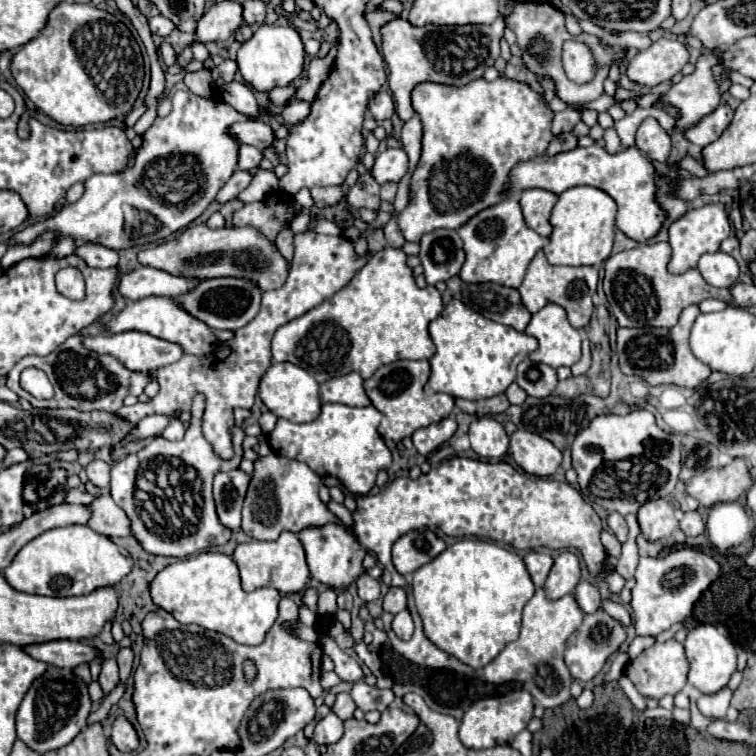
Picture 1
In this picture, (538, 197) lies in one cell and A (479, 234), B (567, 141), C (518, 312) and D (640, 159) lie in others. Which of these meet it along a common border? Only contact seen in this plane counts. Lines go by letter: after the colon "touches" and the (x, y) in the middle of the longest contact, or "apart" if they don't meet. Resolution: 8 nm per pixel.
A: touches (526, 222)
B: apart
C: apart
D: touches (540, 188)

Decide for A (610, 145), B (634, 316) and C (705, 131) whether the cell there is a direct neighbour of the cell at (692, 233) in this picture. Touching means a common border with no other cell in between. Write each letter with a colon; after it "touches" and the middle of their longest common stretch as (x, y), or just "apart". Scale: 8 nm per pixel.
A: apart
B: touches (669, 261)
C: apart

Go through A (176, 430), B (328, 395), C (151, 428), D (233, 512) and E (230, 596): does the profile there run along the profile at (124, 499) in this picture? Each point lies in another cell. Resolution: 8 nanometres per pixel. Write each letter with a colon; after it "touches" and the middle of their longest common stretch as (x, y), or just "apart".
A: touches (174, 440)
B: apart
C: touches (152, 437)
D: touches (214, 500)
E: touches (194, 554)

